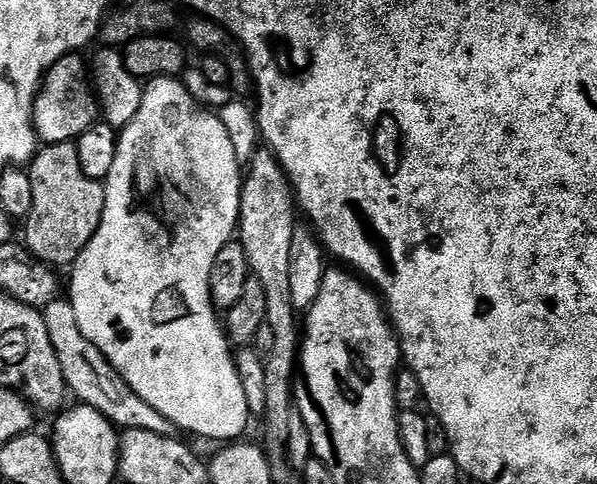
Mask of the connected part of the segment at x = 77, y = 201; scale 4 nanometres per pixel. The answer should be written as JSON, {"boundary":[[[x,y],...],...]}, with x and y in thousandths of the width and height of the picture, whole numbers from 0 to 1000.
{"boundary":[[[127,293],[85,295],[70,302],[55,322],[45,345],[52,374],[52,440],[39,455],[42,469],[40,508],[49,521],[67,535],[70,543],[82,545],[90,556],[114,554],[127,543],[139,514],[159,490],[166,465],[173,457],[176,438],[176,388],[168,376],[146,357],[139,357],[139,341],[132,341],[132,308]]]}

